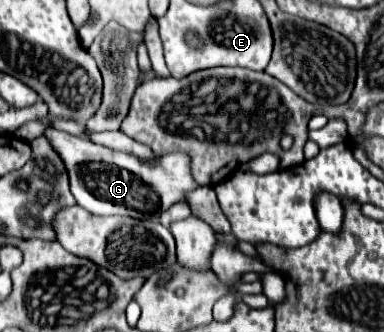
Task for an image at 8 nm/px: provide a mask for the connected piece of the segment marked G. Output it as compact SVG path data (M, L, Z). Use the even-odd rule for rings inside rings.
M47 129L45 137L61 155L69 171L73 197L93 215L127 215L141 221L159 221L163 211L175 203L187 203L187 195L199 187L191 177L191 159L185 153L167 153L159 155L155 163L145 163L65 131Z

